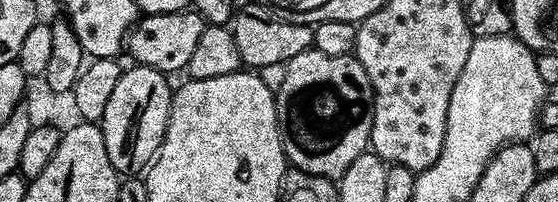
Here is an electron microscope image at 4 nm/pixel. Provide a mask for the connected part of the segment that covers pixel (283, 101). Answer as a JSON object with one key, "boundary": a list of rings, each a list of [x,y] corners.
{"boundary":[[[314,48],[301,52],[288,60],[285,80],[274,96],[283,153],[294,169],[338,180],[357,156],[368,153],[375,97],[358,58],[325,56]]]}

